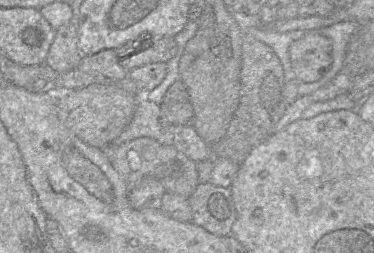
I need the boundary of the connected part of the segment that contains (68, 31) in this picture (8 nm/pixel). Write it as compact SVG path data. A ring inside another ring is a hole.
M72 17L68 23L55 30L44 64L58 74L77 68L83 56L77 42L77 26L73 23Z

